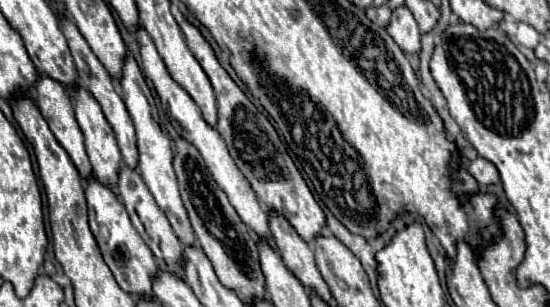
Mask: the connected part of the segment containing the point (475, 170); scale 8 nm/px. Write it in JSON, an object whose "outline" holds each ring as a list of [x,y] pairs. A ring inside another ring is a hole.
{"outline":[[[474,159],[468,163],[466,171],[478,181],[478,185],[482,189],[486,189],[488,185],[494,185],[494,183],[500,183],[500,175],[498,175],[498,169],[488,161],[488,159]]]}

